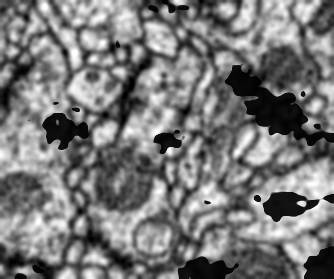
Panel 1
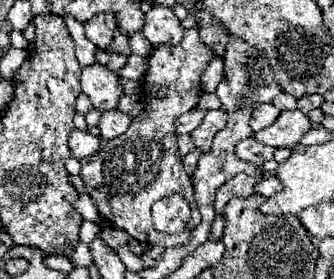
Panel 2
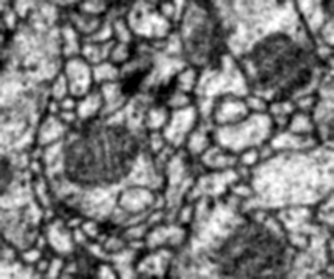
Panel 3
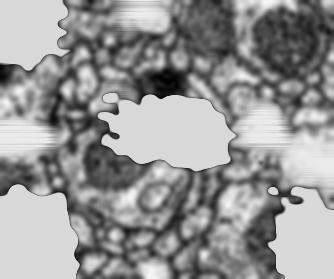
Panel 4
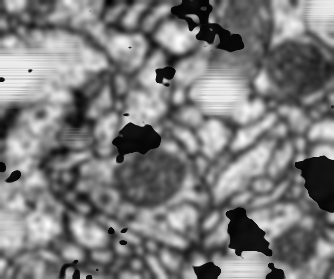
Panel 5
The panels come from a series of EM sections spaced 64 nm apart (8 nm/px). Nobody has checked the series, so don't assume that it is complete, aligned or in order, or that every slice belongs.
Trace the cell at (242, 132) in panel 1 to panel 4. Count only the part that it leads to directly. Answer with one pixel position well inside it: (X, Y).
(242, 100)

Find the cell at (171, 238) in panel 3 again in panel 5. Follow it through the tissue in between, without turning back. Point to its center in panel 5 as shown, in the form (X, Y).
(215, 239)

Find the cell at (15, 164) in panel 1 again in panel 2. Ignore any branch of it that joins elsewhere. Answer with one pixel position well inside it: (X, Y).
(25, 184)

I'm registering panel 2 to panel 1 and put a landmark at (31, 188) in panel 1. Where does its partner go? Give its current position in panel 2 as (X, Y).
(34, 176)

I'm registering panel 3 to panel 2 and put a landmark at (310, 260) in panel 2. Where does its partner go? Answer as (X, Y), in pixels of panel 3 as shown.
(286, 258)

